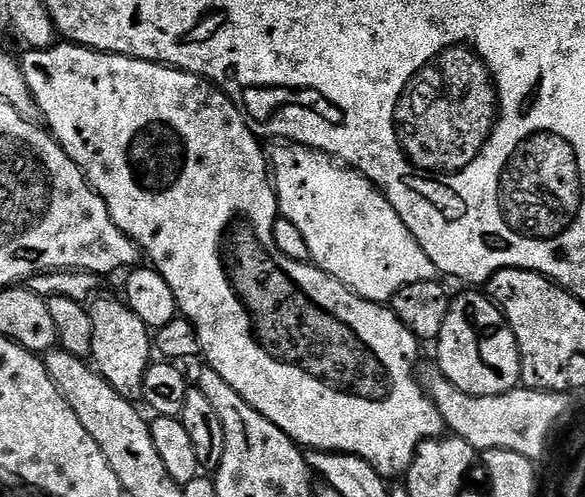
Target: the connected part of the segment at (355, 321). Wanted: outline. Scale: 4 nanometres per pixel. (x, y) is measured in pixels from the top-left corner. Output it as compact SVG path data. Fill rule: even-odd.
M58 42L48 48L36 48L23 53L23 56L20 56L22 73L36 98L41 117L44 120L46 118L44 122L50 135L86 175L90 187L108 206L112 222L116 222L116 226L124 230L124 234L144 253L145 259L146 256L150 259L147 261L162 275L164 282L172 286L179 313L188 310L188 304L202 304L200 308L204 308L204 324L210 324L218 332L218 338L222 338L210 340L208 332L198 331L201 355L210 363L207 364L209 371L220 374L220 378L224 378L224 382L228 382L228 386L232 386L232 390L236 390L236 394L240 394L244 402L264 414L268 422L280 426L280 430L284 430L284 434L288 434L294 443L303 449L314 452L343 452L349 456L358 456L370 463L384 478L405 477L420 445L425 440L439 439L447 431L446 422L435 406L434 399L423 388L416 368L414 372L420 341L412 334L412 330L408 330L408 326L404 326L404 322L400 322L393 307L360 298L348 286L344 286L324 270L315 268L313 263L295 258L289 252L282 252L280 246L276 246L274 227L280 219L278 193L274 191L267 153L258 145L261 144L259 137L255 136L254 129L242 109L219 85L210 83L204 76L185 72L183 68L172 68L169 64L153 64L115 52L97 52L94 48L83 48L81 44L69 42Z

